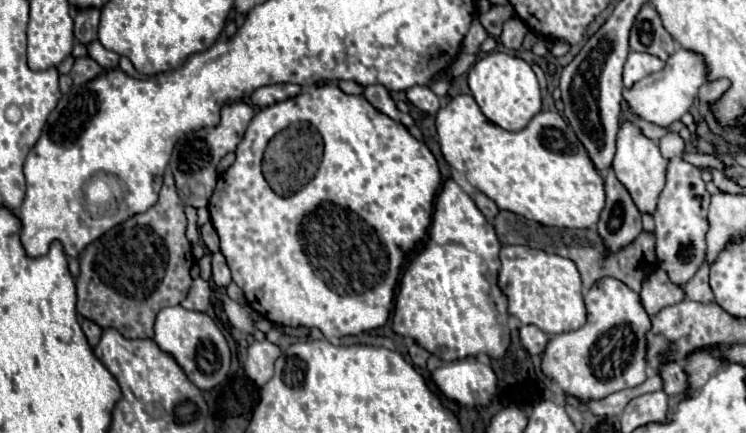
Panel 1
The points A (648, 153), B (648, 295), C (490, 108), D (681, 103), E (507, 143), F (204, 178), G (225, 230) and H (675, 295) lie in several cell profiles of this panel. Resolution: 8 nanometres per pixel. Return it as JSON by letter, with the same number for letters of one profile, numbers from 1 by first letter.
{"A":1,"B":2,"C":3,"D":4,"E":5,"F":6,"G":7,"H":2}

